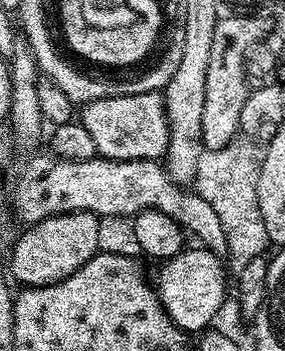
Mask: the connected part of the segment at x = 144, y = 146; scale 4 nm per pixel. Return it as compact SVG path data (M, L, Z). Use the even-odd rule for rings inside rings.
M163 92L96 99L79 110L80 124L90 131L99 156L111 161L154 161L168 151L168 116Z

